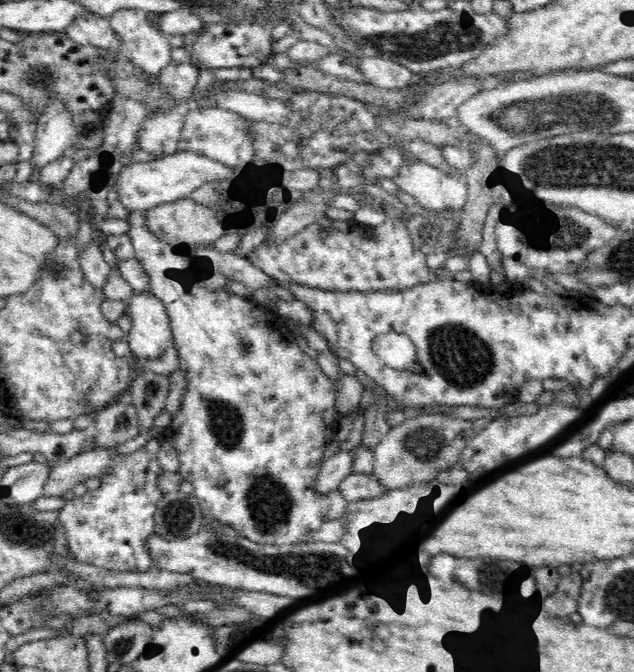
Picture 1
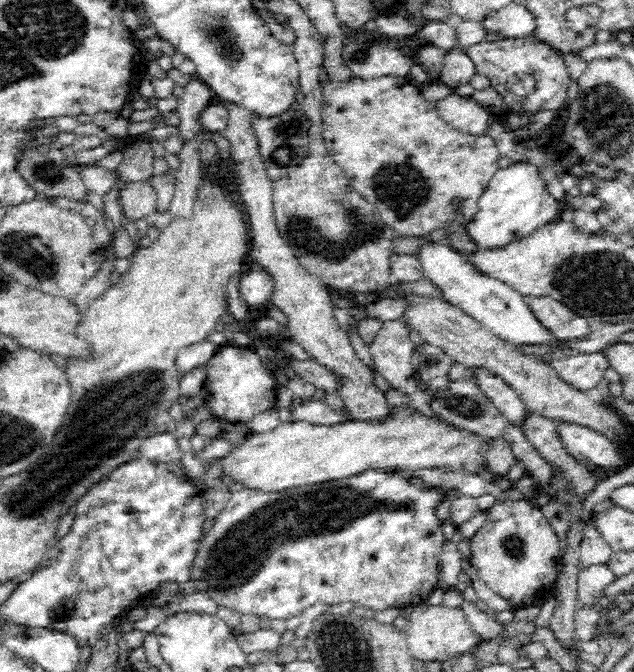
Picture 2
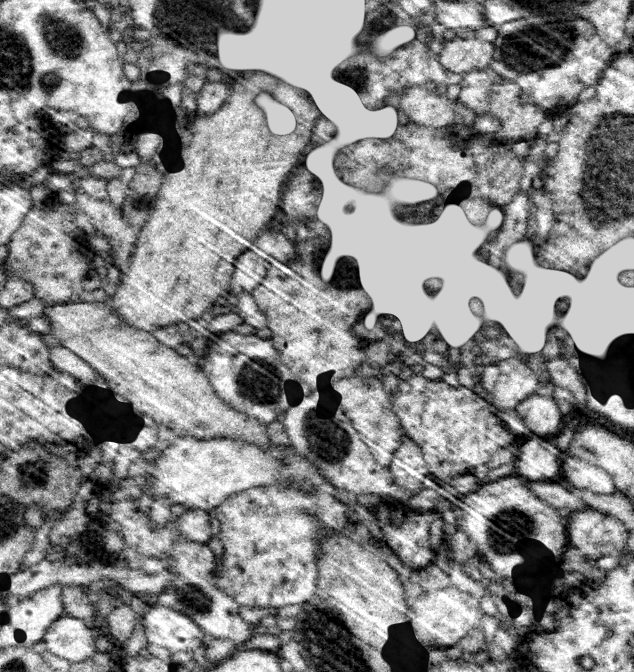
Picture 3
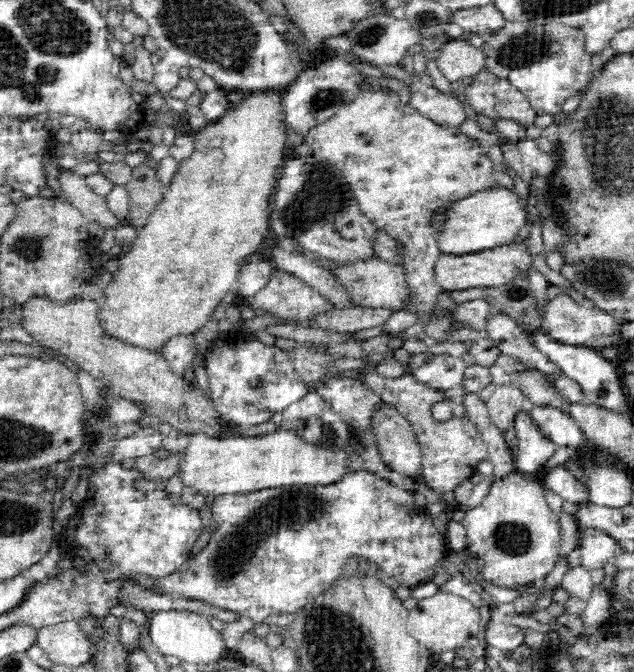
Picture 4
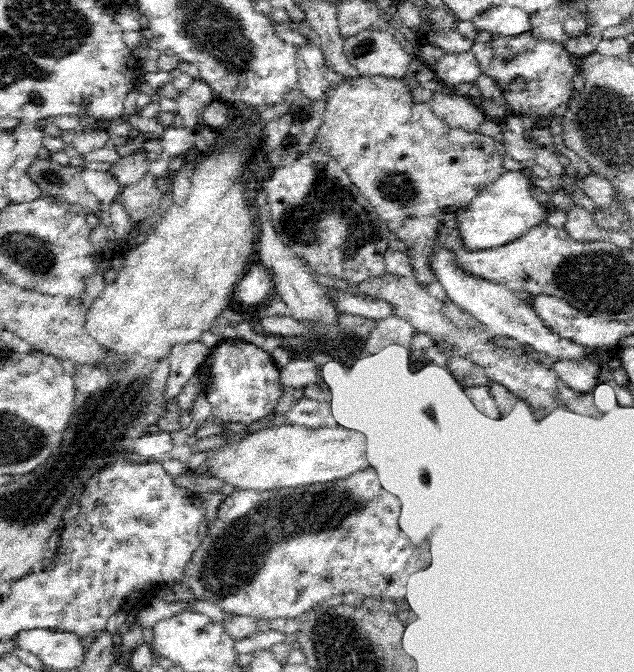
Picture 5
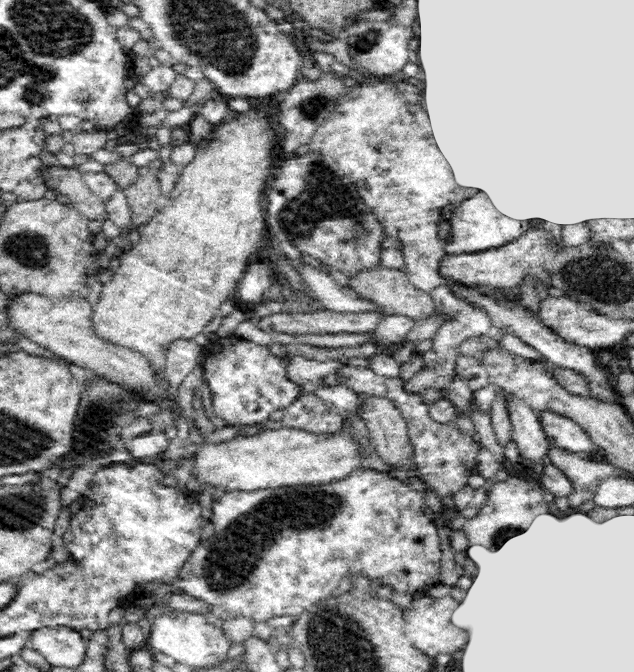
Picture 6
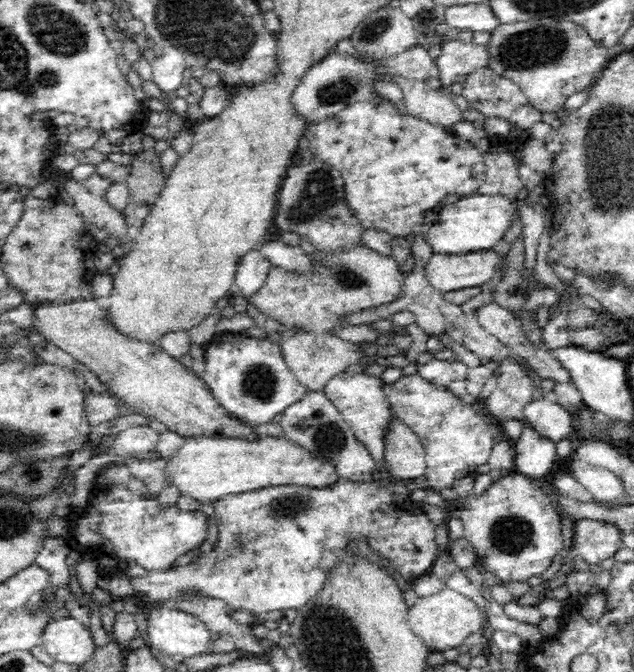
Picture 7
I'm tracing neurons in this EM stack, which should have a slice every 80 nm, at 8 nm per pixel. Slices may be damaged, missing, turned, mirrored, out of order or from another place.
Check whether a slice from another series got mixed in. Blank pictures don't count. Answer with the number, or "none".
1

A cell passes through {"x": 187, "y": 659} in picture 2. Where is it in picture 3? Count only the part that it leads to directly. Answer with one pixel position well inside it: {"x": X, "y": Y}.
{"x": 170, "y": 629}

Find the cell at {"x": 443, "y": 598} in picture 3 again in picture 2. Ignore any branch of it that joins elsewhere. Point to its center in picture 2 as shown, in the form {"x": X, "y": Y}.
{"x": 436, "y": 633}

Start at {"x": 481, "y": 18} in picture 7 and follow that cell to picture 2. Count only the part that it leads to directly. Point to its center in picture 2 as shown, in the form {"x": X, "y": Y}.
{"x": 511, "y": 21}

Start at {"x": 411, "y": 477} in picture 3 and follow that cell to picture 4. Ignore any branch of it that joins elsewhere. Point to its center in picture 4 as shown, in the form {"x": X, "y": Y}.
{"x": 394, "y": 436}

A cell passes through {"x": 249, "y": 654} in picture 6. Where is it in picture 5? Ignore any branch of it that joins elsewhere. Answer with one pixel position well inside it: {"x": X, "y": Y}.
{"x": 265, "y": 670}

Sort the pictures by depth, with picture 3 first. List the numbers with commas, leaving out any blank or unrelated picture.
3, 7, 4, 6, 5, 2

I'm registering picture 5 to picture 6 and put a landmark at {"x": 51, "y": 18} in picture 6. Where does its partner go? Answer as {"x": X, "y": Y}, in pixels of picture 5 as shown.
{"x": 51, "y": 18}

